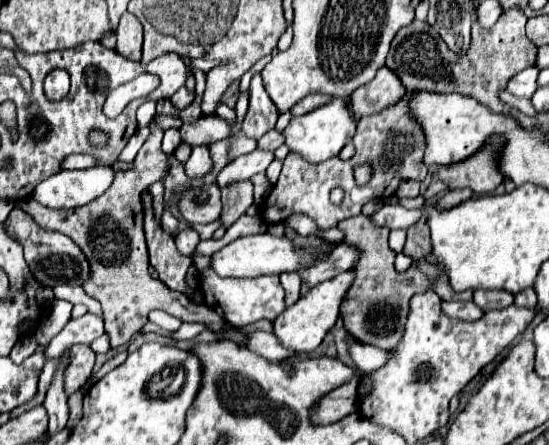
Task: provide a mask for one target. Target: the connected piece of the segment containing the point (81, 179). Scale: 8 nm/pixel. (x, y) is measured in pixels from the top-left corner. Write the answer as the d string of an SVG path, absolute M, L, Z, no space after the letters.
M103 165L59 171L57 175L39 183L33 199L51 209L73 209L97 199L101 193L107 191L111 181L113 169Z

